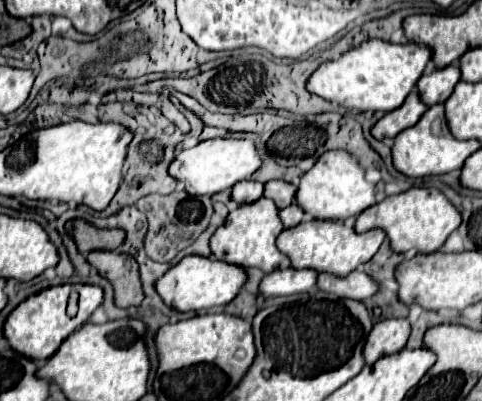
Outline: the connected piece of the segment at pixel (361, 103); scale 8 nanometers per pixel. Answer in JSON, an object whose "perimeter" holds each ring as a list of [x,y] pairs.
{"perimeter":[[[371,39],[349,49],[335,61],[325,61],[309,77],[307,91],[331,103],[357,111],[391,111],[397,109],[407,93],[415,87],[425,65],[431,61],[427,47],[417,43],[395,45],[381,39]]]}

